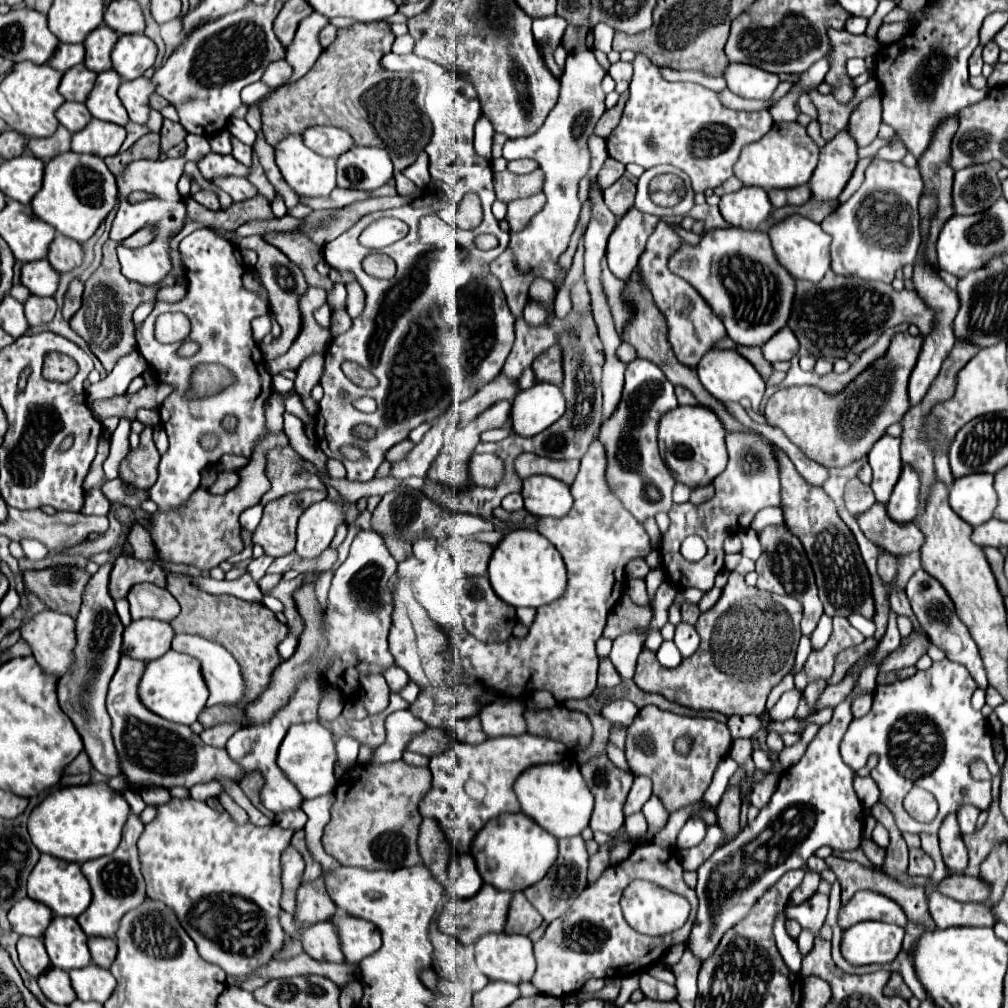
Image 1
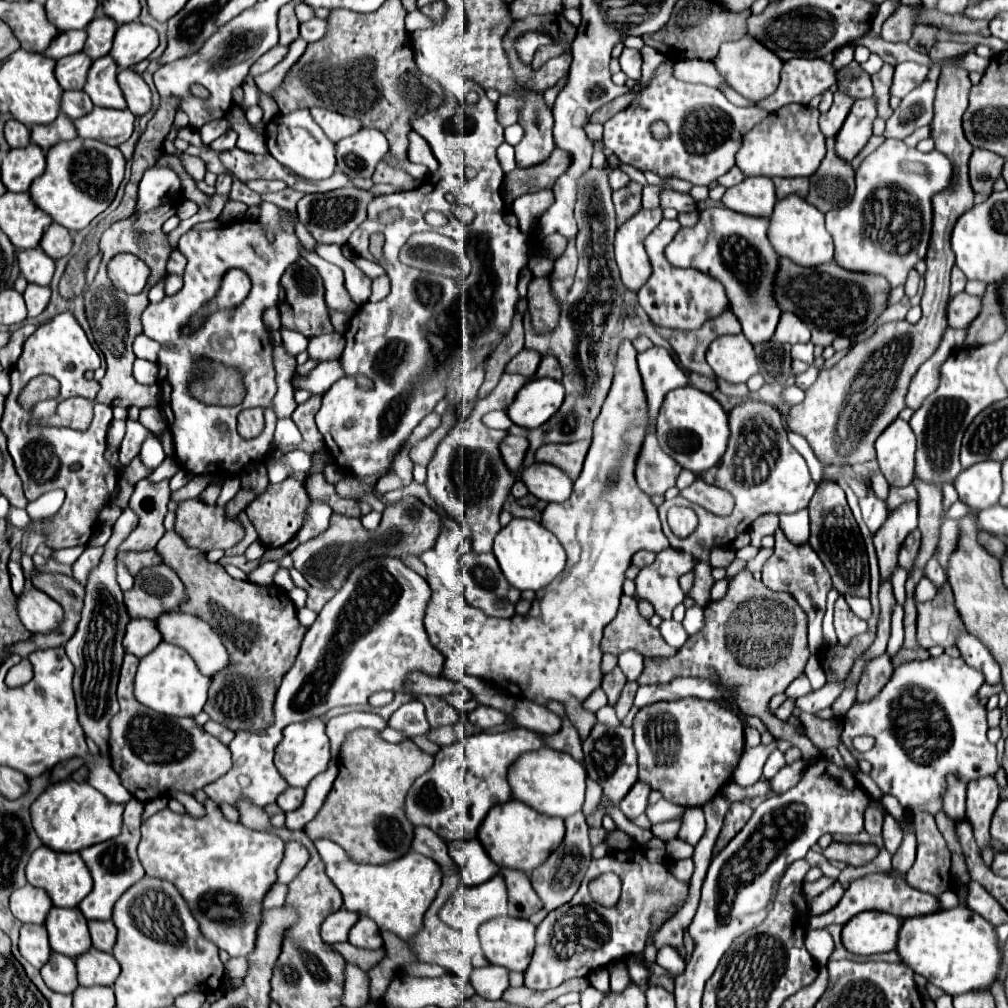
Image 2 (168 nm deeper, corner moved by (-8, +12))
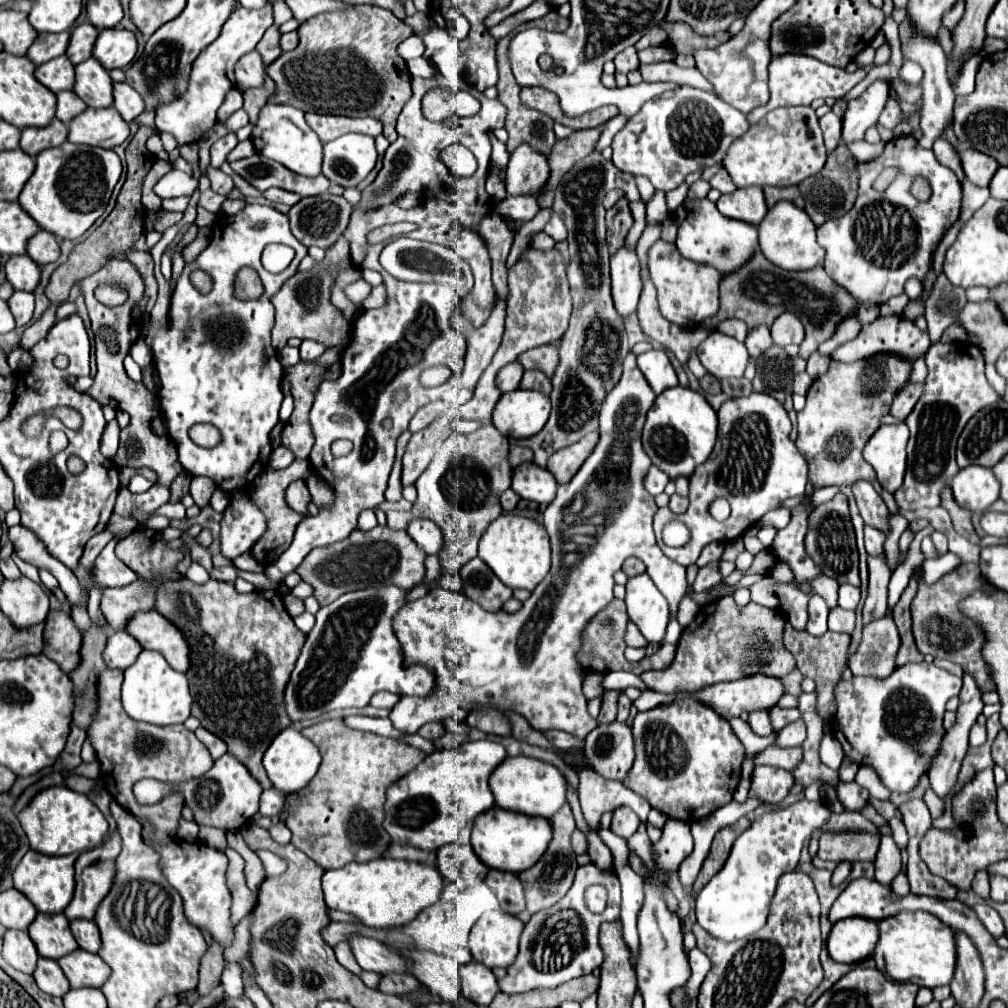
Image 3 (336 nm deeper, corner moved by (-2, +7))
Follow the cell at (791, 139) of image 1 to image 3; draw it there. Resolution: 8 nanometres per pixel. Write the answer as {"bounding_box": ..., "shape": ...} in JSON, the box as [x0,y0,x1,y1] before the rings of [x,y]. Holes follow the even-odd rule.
{"bounding_box":[722,107,826,187],"shape":[[[782,107],[770,111],[762,121],[752,125],[742,137],[738,137],[722,165],[730,173],[736,187],[750,185],[776,185],[790,187],[816,175],[826,163],[826,149],[818,117],[812,107]]]}

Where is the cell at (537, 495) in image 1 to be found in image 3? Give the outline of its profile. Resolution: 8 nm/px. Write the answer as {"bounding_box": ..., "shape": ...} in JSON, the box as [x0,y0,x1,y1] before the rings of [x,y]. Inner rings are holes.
{"bounding_box":[512,463,556,503],"shape":[[[536,463],[518,465],[512,473],[512,491],[522,499],[536,503],[550,503],[556,497],[556,479],[550,471],[540,469]]]}

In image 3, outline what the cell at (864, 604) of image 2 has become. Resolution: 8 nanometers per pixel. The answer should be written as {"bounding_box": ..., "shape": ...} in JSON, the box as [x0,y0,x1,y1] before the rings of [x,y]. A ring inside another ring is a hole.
{"bounding_box":[838,585,860,609],"shape":[[[842,585],[840,587],[838,603],[842,609],[856,609],[858,601],[860,601],[860,587],[854,587],[854,585]]]}

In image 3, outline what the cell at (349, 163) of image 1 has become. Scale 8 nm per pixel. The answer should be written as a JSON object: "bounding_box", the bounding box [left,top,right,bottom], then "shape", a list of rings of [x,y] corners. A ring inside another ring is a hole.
{"bounding_box":[322,133,376,187],"shape":[[[346,133],[324,143],[322,175],[342,187],[356,187],[376,165],[374,139],[360,133]]]}

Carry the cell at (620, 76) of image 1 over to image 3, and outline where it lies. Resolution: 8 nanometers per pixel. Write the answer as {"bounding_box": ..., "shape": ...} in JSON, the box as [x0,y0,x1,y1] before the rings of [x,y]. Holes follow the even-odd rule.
{"bounding_box":[614,47,638,73],"shape":[[[628,47],[628,49],[624,49],[622,53],[618,53],[618,55],[614,57],[614,65],[616,65],[616,71],[618,71],[618,73],[634,71],[634,69],[638,67],[636,49],[634,49],[634,47]]]}

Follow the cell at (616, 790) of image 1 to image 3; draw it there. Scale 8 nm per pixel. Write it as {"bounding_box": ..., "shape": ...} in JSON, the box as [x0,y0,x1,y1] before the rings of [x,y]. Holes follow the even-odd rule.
{"bounding_box":[584,721,634,781],"shape":[[[614,721],[610,725],[598,725],[586,737],[584,755],[590,759],[596,773],[606,779],[622,781],[634,761],[630,725],[620,721]]]}

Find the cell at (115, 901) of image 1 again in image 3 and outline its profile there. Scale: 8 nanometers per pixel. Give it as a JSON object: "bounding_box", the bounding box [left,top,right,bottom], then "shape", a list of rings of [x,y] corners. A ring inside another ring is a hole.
{"bounding_box":[64,831,120,921],"shape":[[[114,831],[114,835],[110,837],[110,841],[106,841],[104,845],[92,849],[92,851],[84,851],[76,863],[76,889],[74,889],[74,897],[70,901],[70,905],[64,909],[64,915],[72,921],[72,919],[94,919],[96,907],[100,905],[100,901],[108,895],[110,887],[112,887],[112,875],[114,875],[114,859],[120,853],[120,835]]]}

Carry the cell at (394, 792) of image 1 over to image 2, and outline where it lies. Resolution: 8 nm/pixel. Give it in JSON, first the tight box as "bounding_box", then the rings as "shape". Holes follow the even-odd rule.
{"bounding_box":[306,728,434,864],"shape":[[[370,728],[350,732],[340,748],[340,772],[334,788],[318,816],[306,824],[306,834],[312,840],[330,838],[340,844],[354,862],[386,864],[402,858],[402,854],[412,850],[414,840],[414,824],[406,820],[404,812],[406,792],[432,764],[434,758],[424,754],[412,740],[390,744]]]}

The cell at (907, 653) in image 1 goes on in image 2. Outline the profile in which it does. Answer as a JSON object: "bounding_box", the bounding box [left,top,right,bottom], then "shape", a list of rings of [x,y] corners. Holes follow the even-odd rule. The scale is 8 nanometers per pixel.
{"bounding_box":[918,584,962,648],"shape":[[[946,584],[942,592],[936,594],[934,600],[918,604],[918,644],[922,648],[932,648],[932,646],[954,646],[954,634],[962,628],[962,620],[958,616],[958,610],[954,608],[954,596],[950,586]]]}

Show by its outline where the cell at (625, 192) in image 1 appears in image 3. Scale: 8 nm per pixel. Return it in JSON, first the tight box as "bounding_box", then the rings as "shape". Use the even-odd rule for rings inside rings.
{"bounding_box":[606,197,634,255],"shape":[[[622,197],[612,209],[606,211],[606,241],[608,241],[610,255],[614,255],[624,245],[624,239],[626,239],[632,223],[634,223],[634,219],[632,219],[626,197]]]}

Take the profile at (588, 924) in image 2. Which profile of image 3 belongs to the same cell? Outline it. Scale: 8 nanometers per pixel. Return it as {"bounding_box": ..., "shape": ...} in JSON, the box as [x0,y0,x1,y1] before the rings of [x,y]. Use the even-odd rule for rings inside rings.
{"bounding_box":[498,863,620,993],"shape":[[[588,863],[578,867],[570,891],[550,909],[534,913],[532,919],[524,925],[520,937],[520,953],[516,961],[506,969],[506,977],[498,979],[502,993],[526,993],[542,987],[556,987],[574,977],[592,973],[602,965],[604,953],[598,945],[598,927],[602,921],[620,919],[620,883],[616,875],[604,875],[596,865]],[[590,885],[602,885],[608,889],[608,905],[596,915],[586,909],[584,891]],[[574,911],[574,913],[572,913]]]}

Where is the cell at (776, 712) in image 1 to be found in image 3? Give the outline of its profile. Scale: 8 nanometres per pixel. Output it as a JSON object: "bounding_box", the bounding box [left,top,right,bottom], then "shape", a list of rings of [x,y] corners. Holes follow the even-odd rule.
{"bounding_box":[748,711,772,737],"shape":[[[752,711],[752,713],[748,715],[748,725],[750,725],[750,729],[752,729],[756,735],[760,735],[760,737],[772,733],[772,725],[770,725],[768,713],[764,713],[764,711]]]}

